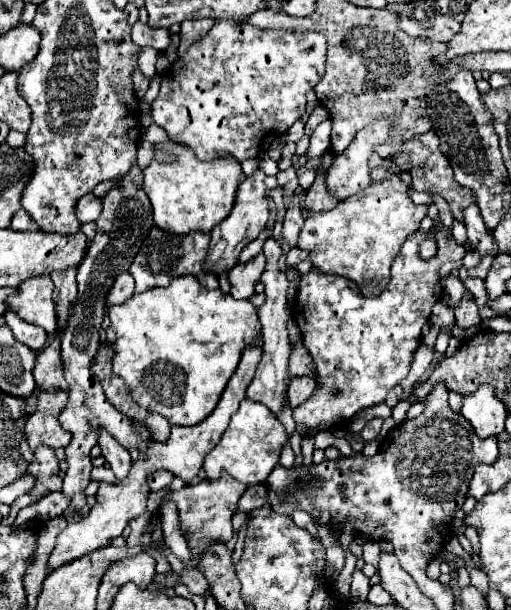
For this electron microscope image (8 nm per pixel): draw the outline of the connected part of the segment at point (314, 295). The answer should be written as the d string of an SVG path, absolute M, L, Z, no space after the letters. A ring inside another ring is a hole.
M435 223L427 233L425 231L415 231L407 237L403 243L399 257L395 257L393 267L391 267L391 281L385 287L385 291L377 297L361 297L357 285L341 275L327 275L317 269L313 269L307 275L301 275L299 279L299 293L297 293L297 303L293 305L293 319L299 329L303 329L303 345L313 357L313 363L317 367L317 389L315 393L303 401L299 407L293 409L293 419L299 425L305 425L307 429L317 429L317 427L339 427L347 423L357 411L385 403L387 393L399 385L411 365L411 355L421 343L421 329L431 317L433 305L441 299L443 287L441 287L441 277L439 269L447 261L461 261L467 255L463 245L457 245L455 237L443 223ZM425 239L435 239L439 251L431 259L423 259L419 255L419 245Z

